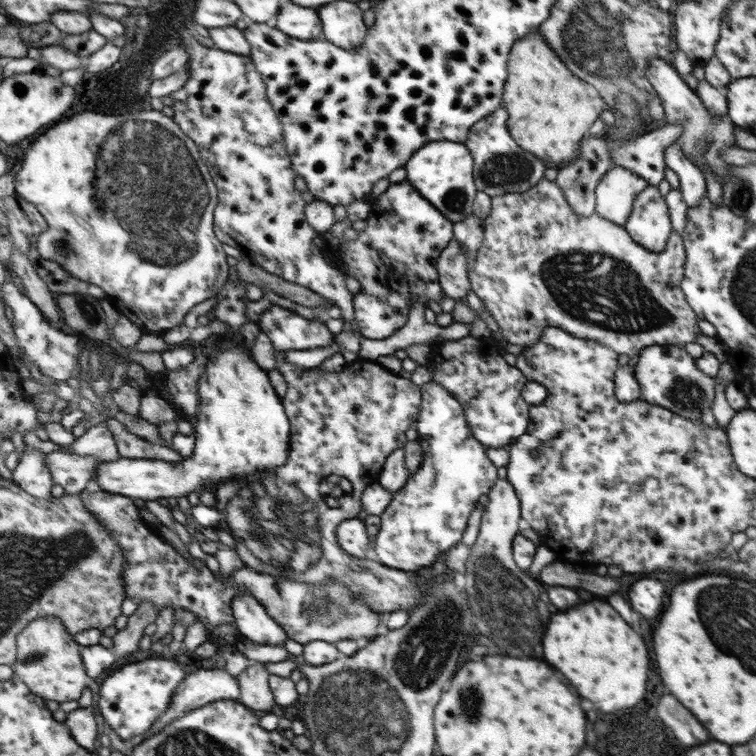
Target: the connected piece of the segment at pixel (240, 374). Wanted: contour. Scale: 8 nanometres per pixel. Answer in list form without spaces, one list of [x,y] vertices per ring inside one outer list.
[[[218,339],[210,341],[212,352],[204,358],[204,374],[200,376],[199,406],[196,419],[193,421],[193,430],[196,432],[193,456],[180,458],[178,461],[166,462],[164,460],[131,459],[122,457],[117,461],[104,461],[99,474],[95,476],[93,487],[114,494],[123,494],[130,498],[142,500],[158,500],[162,497],[177,499],[179,496],[188,496],[201,486],[218,488],[220,481],[246,478],[255,472],[270,470],[276,466],[284,465],[290,456],[290,442],[292,426],[282,404],[282,399],[276,395],[271,386],[269,374],[252,357],[251,352],[246,352],[242,346],[234,346],[229,342],[227,347],[219,347]]]

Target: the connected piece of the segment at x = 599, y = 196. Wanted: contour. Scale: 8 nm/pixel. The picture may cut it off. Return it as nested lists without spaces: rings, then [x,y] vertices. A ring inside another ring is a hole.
[[[612,167],[600,179],[595,190],[595,212],[617,225],[627,224],[634,199],[648,181],[635,171],[624,167]]]

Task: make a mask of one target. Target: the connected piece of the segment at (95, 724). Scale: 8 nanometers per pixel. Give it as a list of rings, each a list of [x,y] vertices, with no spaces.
[[[77,708],[67,715],[66,723],[71,727],[72,734],[80,742],[80,746],[97,751],[100,748],[100,722],[96,716],[96,708]]]

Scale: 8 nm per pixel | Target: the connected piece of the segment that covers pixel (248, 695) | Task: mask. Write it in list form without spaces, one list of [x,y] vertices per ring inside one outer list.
[[[252,662],[248,668],[235,676],[240,689],[237,700],[243,702],[244,706],[252,707],[252,710],[270,712],[275,704],[269,687],[270,675],[264,663]]]

